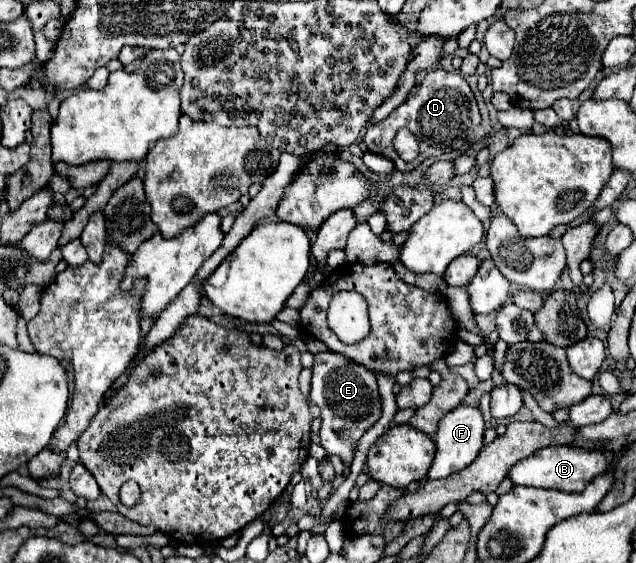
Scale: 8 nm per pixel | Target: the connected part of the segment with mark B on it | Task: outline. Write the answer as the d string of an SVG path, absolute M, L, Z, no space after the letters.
M547 446L541 448L539 452L519 460L511 470L509 478L513 484L523 484L523 486L539 486L539 488L553 488L561 492L583 492L583 488L597 476L605 474L607 470L607 458L603 452L597 450L585 450L577 446Z

